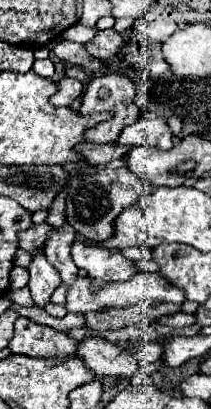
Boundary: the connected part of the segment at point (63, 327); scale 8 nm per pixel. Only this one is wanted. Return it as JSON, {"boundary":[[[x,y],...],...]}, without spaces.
{"boundary":[[[68,313],[66,317],[62,319],[54,319],[50,317],[48,321],[50,327],[58,329],[58,331],[70,331],[70,329],[86,329],[86,319],[84,315],[78,315],[78,313]]]}

